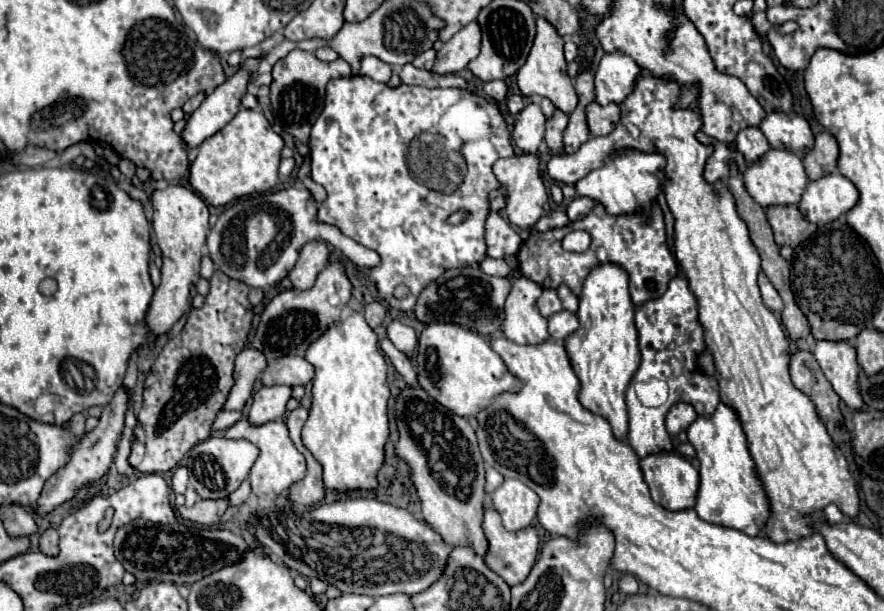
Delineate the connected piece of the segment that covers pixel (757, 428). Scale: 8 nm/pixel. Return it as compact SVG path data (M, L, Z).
M640 69L640 77L632 93L620 105L622 117L616 129L610 135L588 139L572 155L564 155L564 153L554 155L548 161L546 169L550 179L558 183L574 185L592 169L598 169L600 165L604 165L604 159L608 157L608 153L612 153L612 149L634 147L640 151L660 151L666 157L666 165L662 171L664 171L664 183L666 183L664 185L666 201L672 215L676 217L674 255L684 275L690 281L690 289L698 299L698 315L700 315L700 323L706 329L706 345L716 359L714 377L720 383L720 401L730 409L734 409L734 413L738 415L742 431L746 433L750 455L756 465L756 473L760 477L760 483L764 485L764 491L768 493L768 499L770 499L770 517L766 521L768 537L776 543L798 541L800 537L812 535L810 521L806 515L816 509L824 509L828 503L838 505L840 511L848 517L858 515L860 499L856 491L856 481L848 469L848 461L842 449L828 435L826 425L820 419L814 403L802 391L798 391L790 381L790 375L788 375L790 345L788 345L786 331L780 319L770 309L764 307L756 285L756 277L760 271L760 257L748 237L748 229L744 221L740 221L736 213L736 205L730 189L722 181L708 183L704 179L704 165L712 155L712 145L704 145L696 141L696 133L702 127L702 117L698 109L678 107L682 95L684 95L684 89L678 81L654 77L646 69Z

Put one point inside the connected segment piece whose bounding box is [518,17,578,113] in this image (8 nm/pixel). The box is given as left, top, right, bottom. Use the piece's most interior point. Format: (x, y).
(544, 73)

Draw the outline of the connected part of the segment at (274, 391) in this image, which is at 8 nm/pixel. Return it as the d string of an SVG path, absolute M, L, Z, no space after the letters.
M274 385L274 387L262 387L254 395L254 403L248 413L248 423L258 427L268 421L284 419L286 403L290 399L290 387L286 385Z

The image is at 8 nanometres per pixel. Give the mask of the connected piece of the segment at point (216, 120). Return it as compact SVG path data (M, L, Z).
M250 57L250 59L246 59L244 65L240 67L240 71L238 71L236 75L232 75L226 83L222 83L220 87L216 87L216 89L206 97L206 101L188 117L186 127L184 127L182 135L180 135L182 141L184 141L184 145L186 145L186 149L200 147L202 141L206 141L208 137L212 137L214 133L218 133L228 121L232 121L232 117L234 117L234 115L238 113L238 109L240 109L240 97L244 95L246 85L248 85L248 81L252 79L250 75L252 75L252 71L258 67L258 63L260 63L260 57Z

